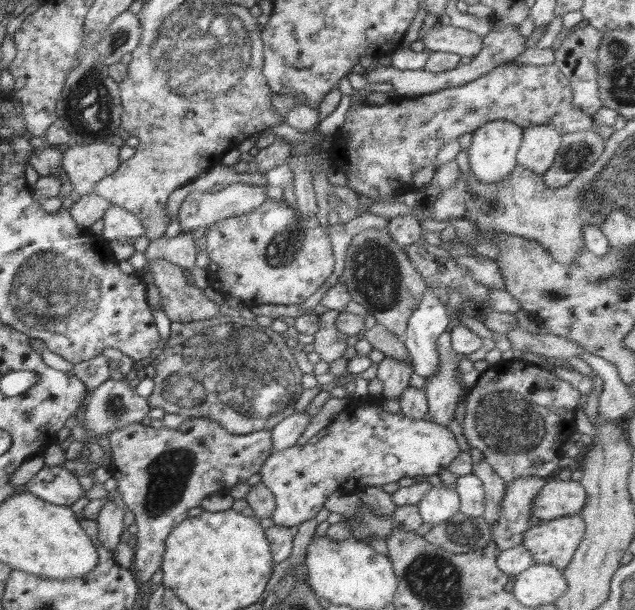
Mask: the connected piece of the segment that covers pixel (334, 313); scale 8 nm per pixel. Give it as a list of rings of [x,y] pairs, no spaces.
[[[327,310],[319,315],[320,326],[317,333],[314,333],[314,351],[329,364],[335,359],[345,358],[345,350],[348,347],[347,335],[341,333],[336,326],[339,314],[339,310]]]

